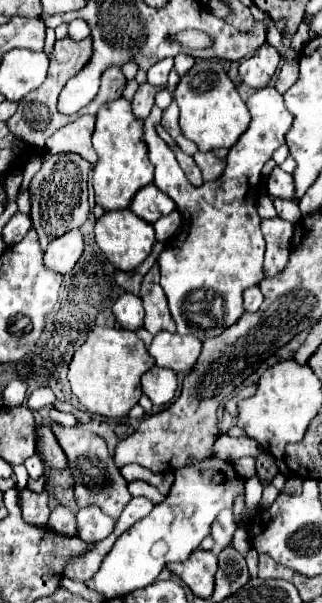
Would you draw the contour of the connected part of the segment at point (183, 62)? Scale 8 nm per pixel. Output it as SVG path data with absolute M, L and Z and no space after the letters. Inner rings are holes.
M179 54L174 58L174 68L178 75L182 77L195 64L195 59L187 54Z

